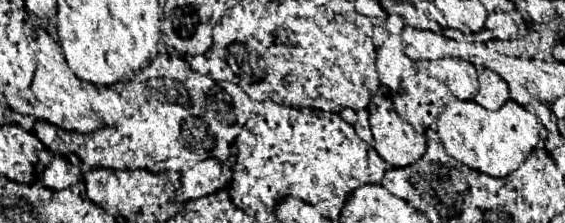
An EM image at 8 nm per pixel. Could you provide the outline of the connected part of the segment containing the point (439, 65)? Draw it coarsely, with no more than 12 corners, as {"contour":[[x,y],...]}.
{"contour":[[464,59],[430,61],[426,73],[458,99],[476,93],[476,69]]}

